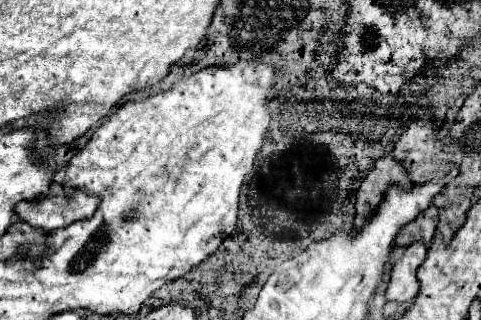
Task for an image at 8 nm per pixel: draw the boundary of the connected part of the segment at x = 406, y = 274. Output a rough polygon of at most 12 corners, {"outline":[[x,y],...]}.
{"outline":[[414,242],[394,264],[388,300],[416,298],[416,270],[426,244]]}

